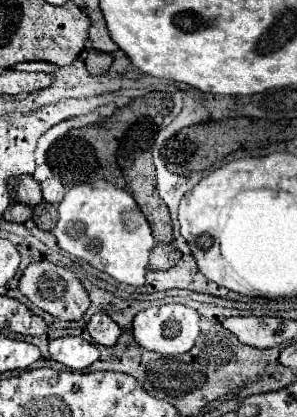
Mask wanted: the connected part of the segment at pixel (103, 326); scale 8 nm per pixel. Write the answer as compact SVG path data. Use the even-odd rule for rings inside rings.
M96 312L90 322L88 322L88 332L90 336L94 338L94 342L98 344L104 344L104 346L110 346L110 344L116 344L118 336L120 336L120 326L104 312Z

